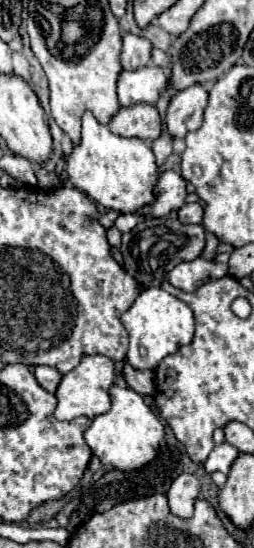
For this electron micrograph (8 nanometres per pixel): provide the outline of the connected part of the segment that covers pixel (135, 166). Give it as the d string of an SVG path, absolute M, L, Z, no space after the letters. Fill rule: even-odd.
M89 110L83 114L81 142L73 146L73 152L67 158L67 174L71 184L91 196L97 204L123 214L133 214L141 206L153 202L153 188L157 184L157 164L149 144L141 138L113 134L105 124L99 124Z

